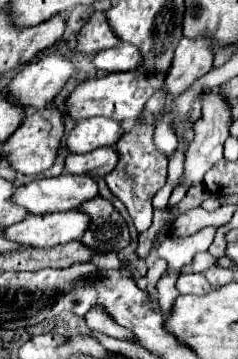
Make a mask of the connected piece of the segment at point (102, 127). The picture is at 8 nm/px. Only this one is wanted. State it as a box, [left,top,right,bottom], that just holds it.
[66,118,122,154]

